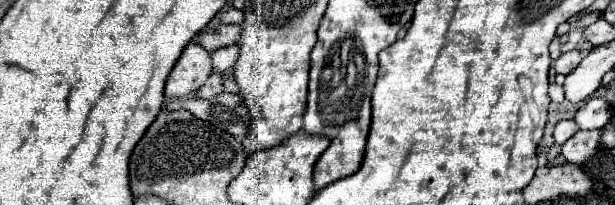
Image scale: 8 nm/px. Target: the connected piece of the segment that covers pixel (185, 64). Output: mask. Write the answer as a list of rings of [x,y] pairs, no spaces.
[[[195,42],[187,44],[187,48],[183,50],[181,58],[177,60],[177,64],[173,66],[167,78],[164,88],[165,97],[185,99],[207,82],[211,70],[213,68],[211,68],[209,52]]]

